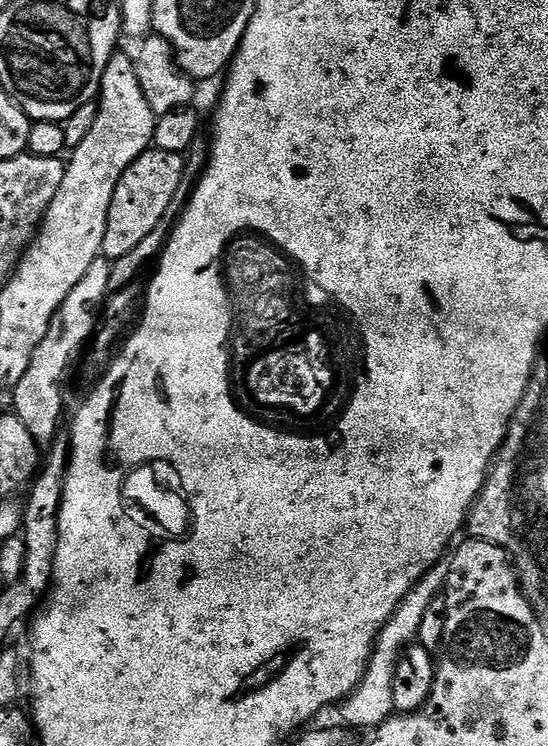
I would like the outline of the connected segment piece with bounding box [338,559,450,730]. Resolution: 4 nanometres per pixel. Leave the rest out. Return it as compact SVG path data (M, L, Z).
M443 559L437 562L414 585L410 594L406 594L406 598L398 606L398 610L390 618L390 622L386 622L386 626L376 640L376 649L372 652L372 658L368 663L368 669L362 682L349 694L347 700L339 705L338 711L340 711L341 718L345 720L341 721L349 729L369 728L369 730L375 730L387 722L396 712L394 706L394 670L398 666L401 656L404 655L404 649L419 637L422 630L422 618L426 618L426 610L429 609L430 602L434 602L434 598L445 591L449 574L448 560Z

